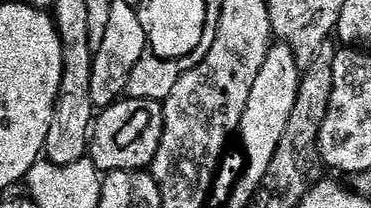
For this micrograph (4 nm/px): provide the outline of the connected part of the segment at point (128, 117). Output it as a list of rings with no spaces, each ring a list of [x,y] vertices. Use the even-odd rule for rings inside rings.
[[[136,97],[120,99],[94,118],[89,138],[89,160],[104,174],[146,170],[157,155],[162,134],[163,107],[160,102],[142,101]]]

